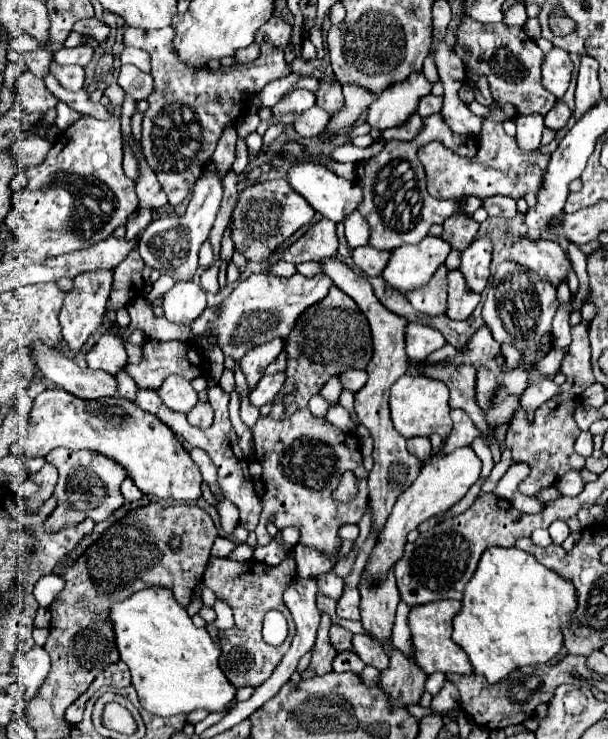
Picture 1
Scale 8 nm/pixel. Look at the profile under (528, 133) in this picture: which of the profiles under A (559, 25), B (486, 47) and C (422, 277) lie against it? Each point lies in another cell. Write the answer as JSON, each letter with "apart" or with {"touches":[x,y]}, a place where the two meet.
{"A":"apart","B":{"touches":[531,113]},"C":"apart"}

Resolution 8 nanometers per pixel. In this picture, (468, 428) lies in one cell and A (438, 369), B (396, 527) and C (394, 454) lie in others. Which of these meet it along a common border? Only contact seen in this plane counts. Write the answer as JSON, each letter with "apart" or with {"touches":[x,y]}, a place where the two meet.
{"A":{"touches":[470,419]},"B":{"touches":[454,448]},"C":"apart"}

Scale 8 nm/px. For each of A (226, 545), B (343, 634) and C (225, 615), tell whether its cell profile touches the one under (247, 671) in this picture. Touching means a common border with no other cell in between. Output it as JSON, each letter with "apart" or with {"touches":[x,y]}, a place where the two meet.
{"A":{"touches":[218,556]},"B":"apart","C":{"touches":[232,613]}}

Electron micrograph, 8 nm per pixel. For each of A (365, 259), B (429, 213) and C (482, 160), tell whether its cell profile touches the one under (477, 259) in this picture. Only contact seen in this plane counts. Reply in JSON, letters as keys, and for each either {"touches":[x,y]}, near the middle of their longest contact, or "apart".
{"A":"apart","B":"apart","C":"apart"}

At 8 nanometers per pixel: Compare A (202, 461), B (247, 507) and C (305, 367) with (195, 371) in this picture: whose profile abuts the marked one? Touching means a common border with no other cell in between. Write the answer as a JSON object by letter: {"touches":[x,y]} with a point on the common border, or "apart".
{"A":"apart","B":{"touches":[146,388]},"C":"apart"}

